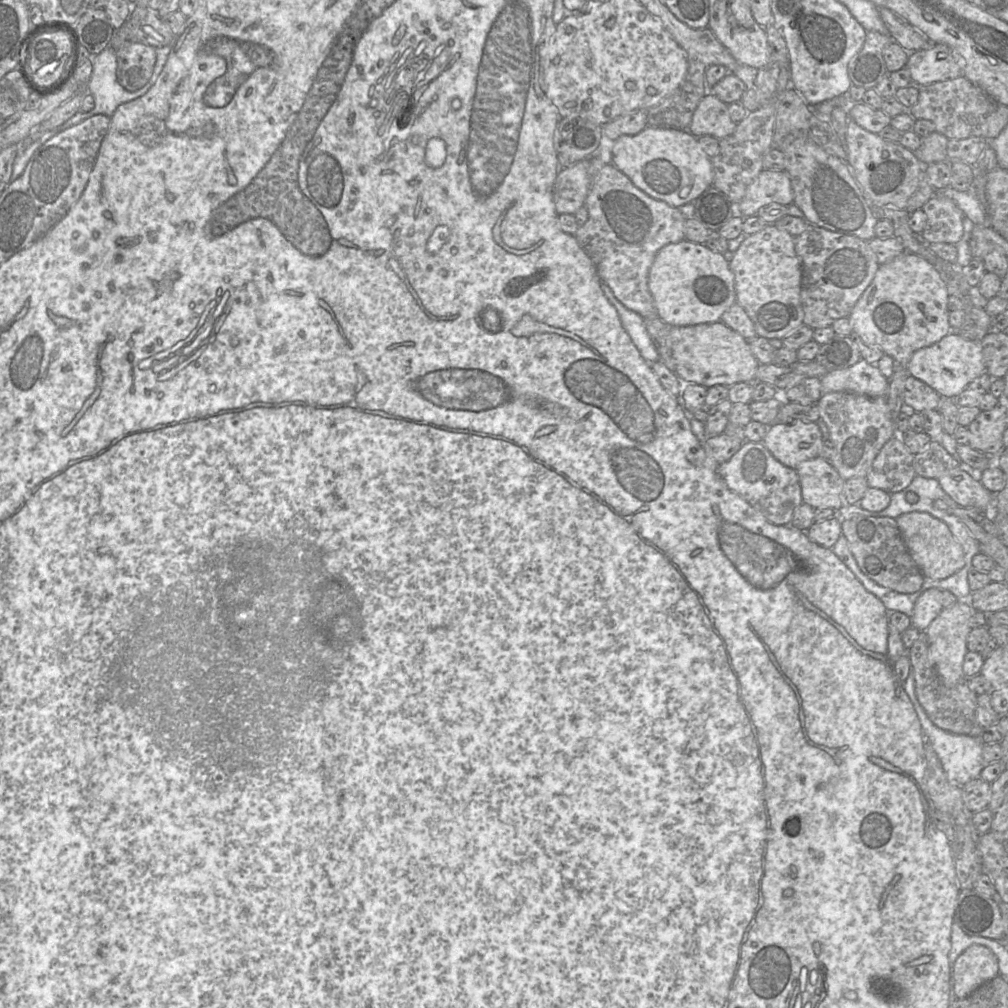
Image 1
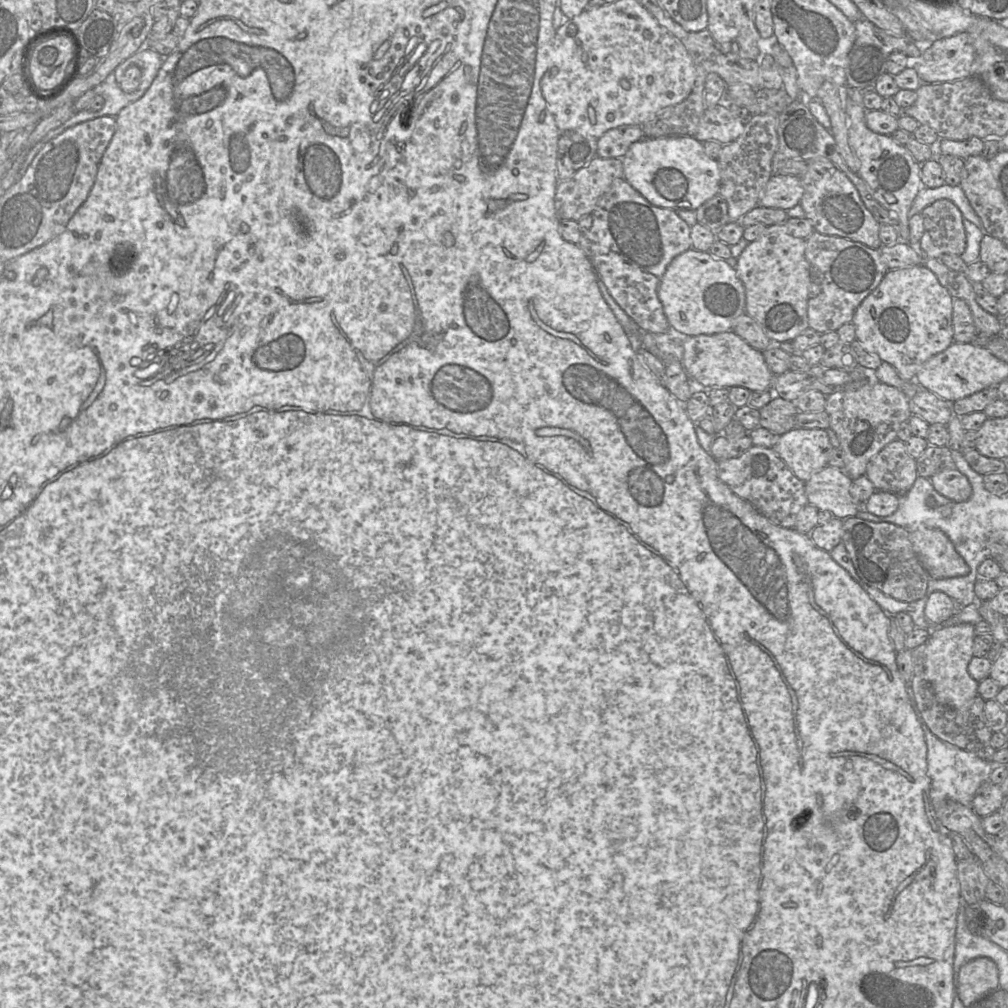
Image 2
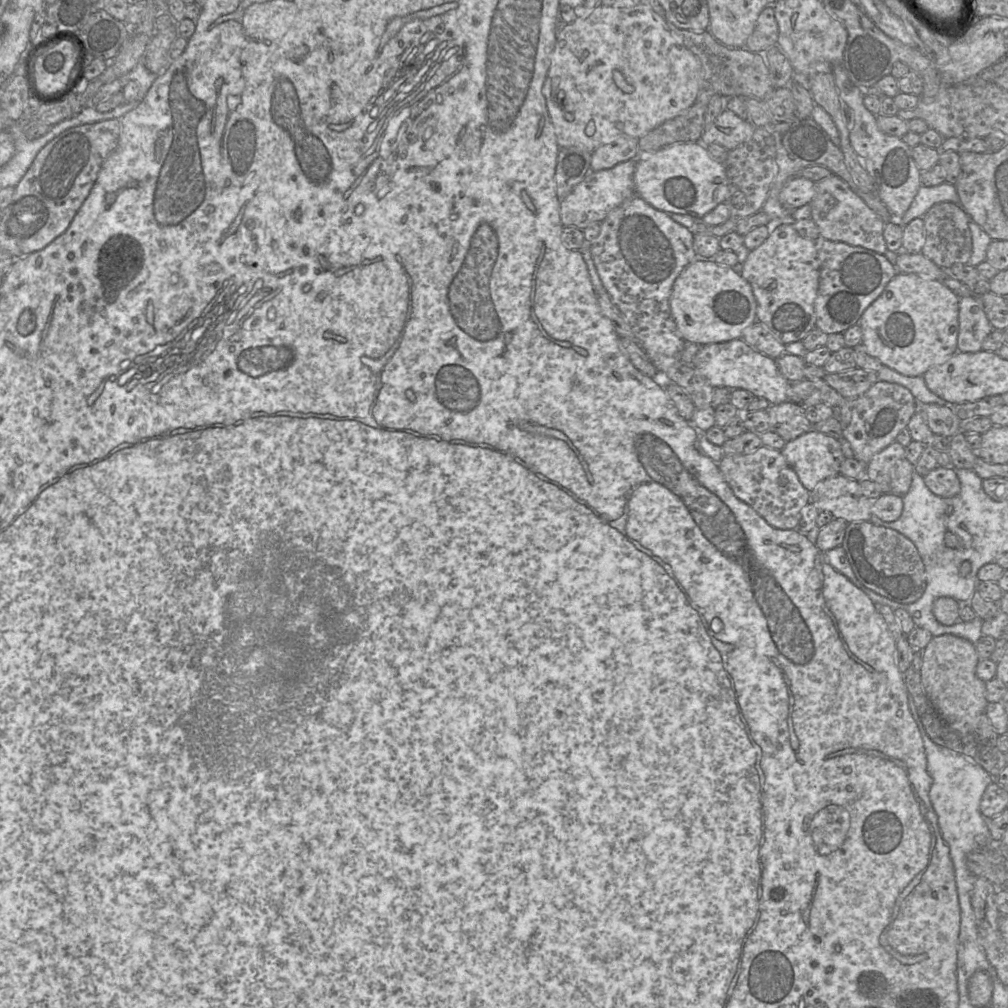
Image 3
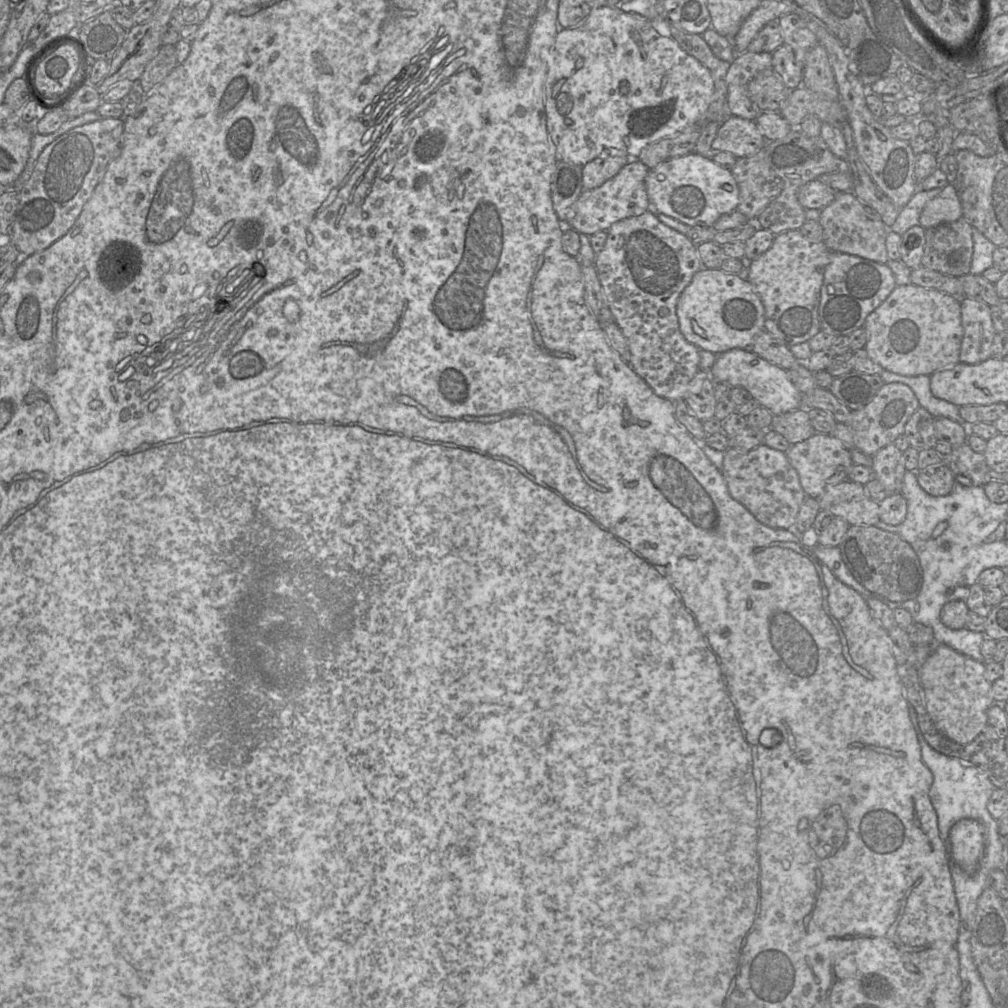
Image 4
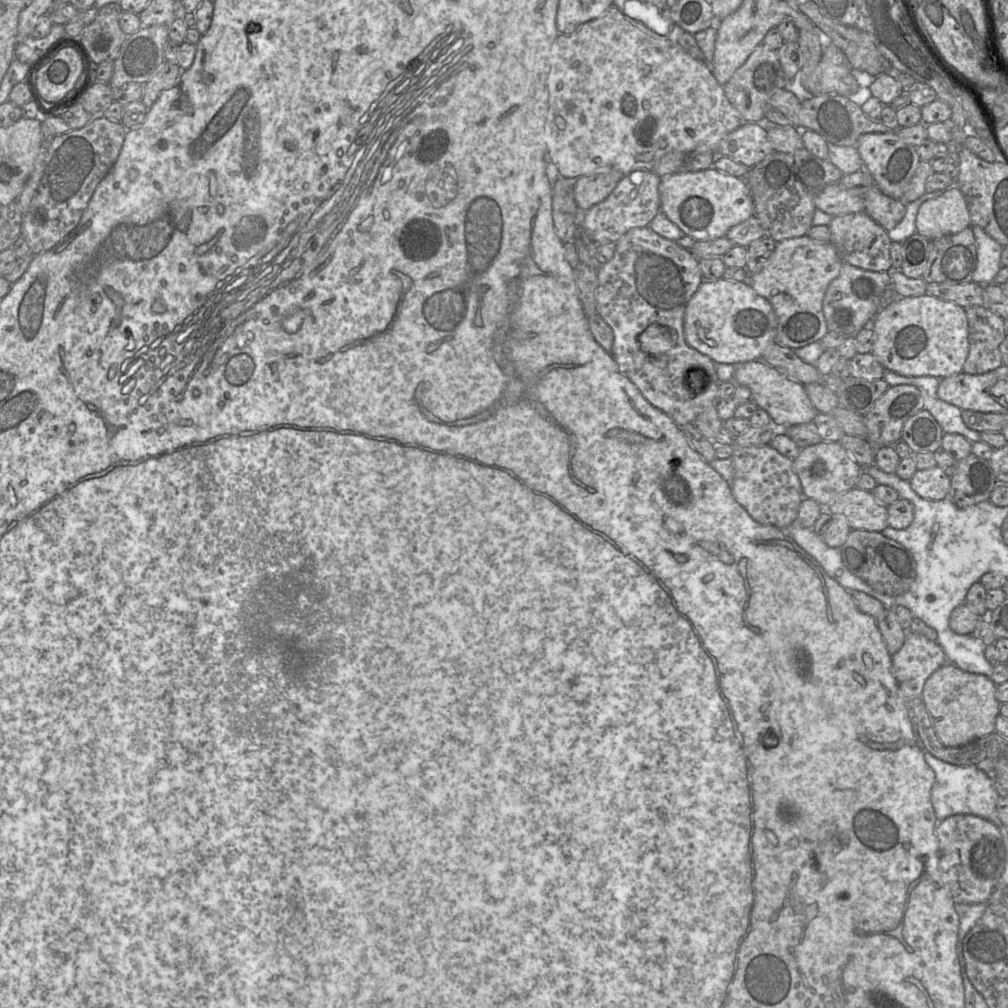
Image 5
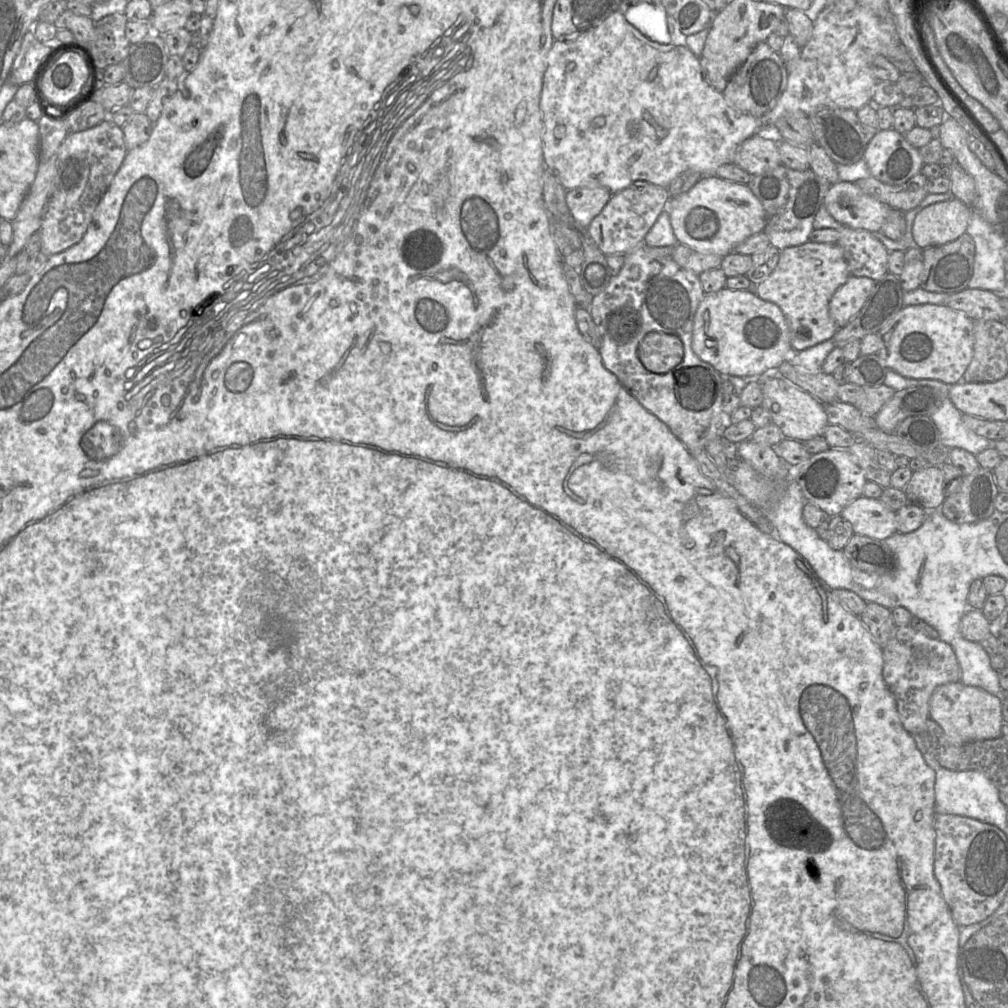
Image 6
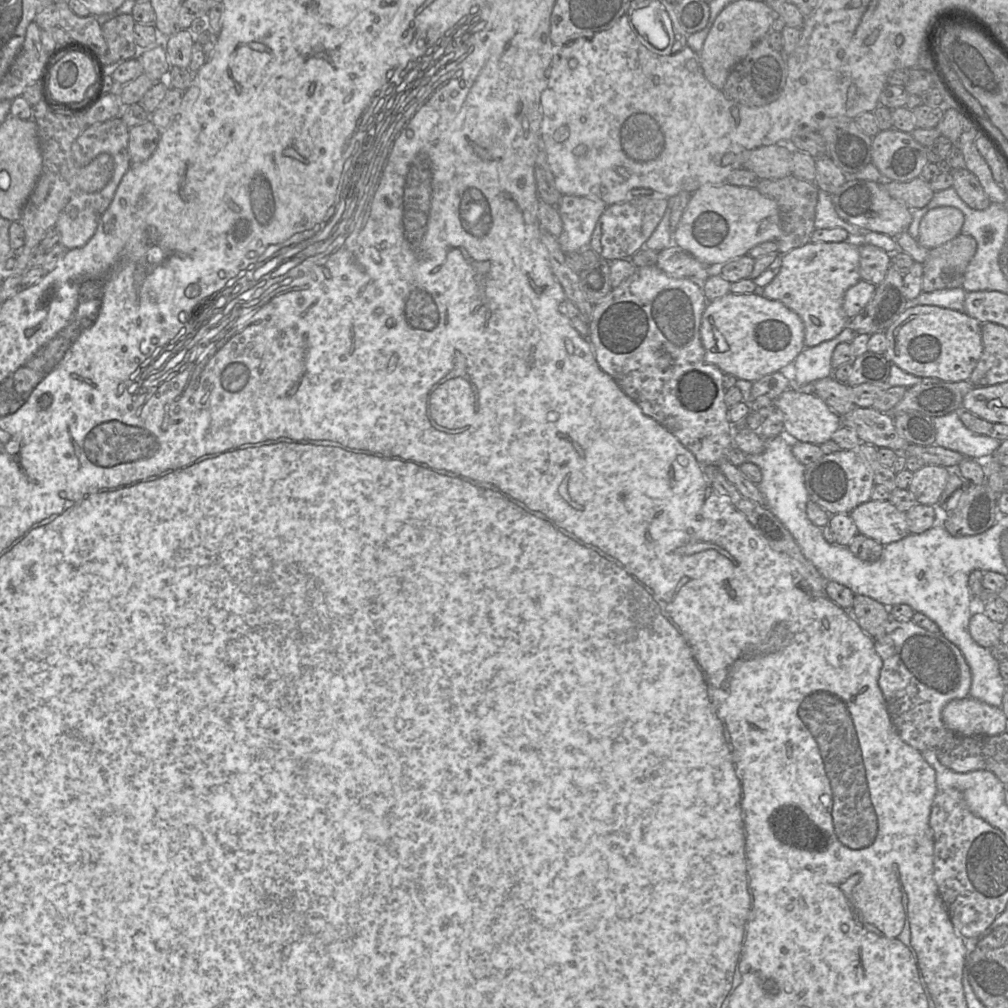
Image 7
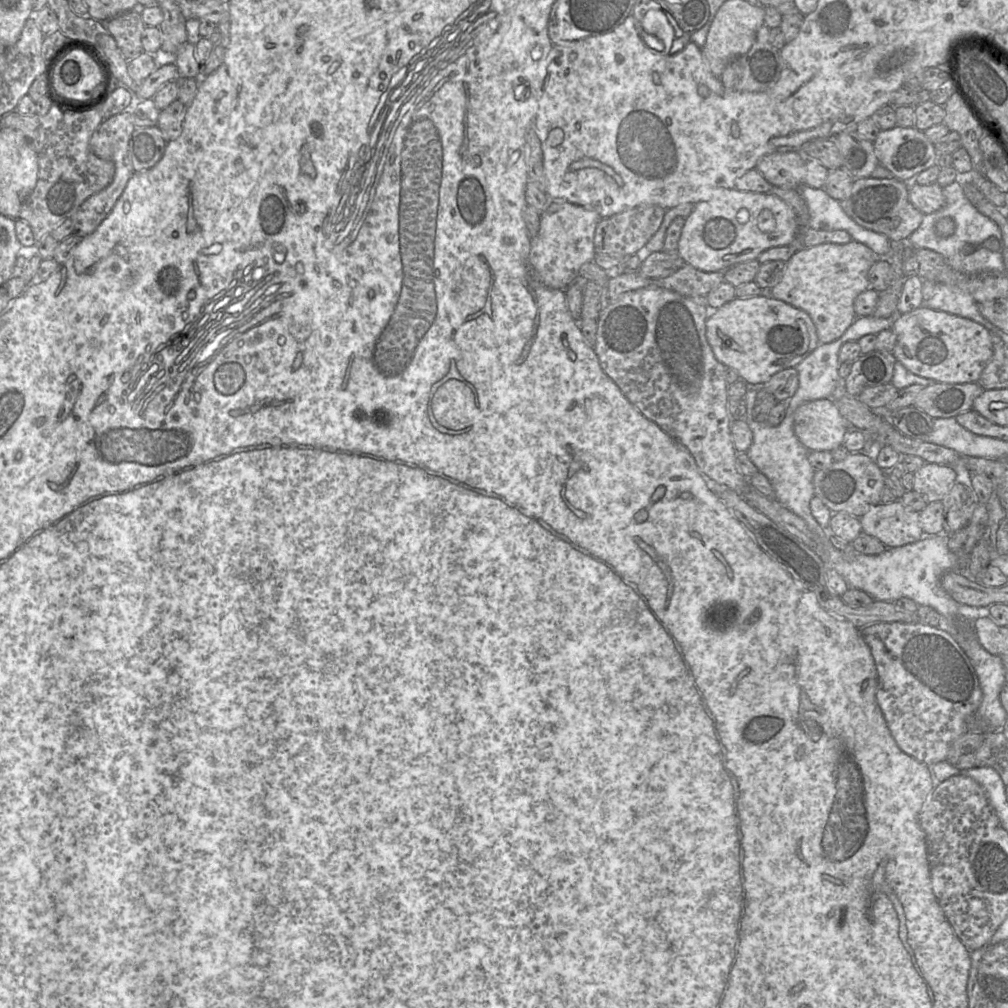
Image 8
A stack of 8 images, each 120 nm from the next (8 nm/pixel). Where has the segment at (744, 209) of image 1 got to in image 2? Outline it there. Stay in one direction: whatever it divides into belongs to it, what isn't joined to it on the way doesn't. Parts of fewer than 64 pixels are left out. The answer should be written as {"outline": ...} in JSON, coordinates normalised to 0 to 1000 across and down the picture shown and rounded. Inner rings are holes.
{"outline":[[[767,173],[753,199],[753,205],[774,206],[781,209],[794,202],[797,191],[794,176]]]}

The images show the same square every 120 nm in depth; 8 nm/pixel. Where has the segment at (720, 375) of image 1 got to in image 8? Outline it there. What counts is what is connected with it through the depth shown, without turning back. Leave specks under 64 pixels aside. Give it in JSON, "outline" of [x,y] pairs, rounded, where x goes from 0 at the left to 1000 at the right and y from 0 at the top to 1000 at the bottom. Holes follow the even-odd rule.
{"outline":[[[825,395],[795,401],[788,409],[788,429],[803,447],[826,447],[844,425]]]}

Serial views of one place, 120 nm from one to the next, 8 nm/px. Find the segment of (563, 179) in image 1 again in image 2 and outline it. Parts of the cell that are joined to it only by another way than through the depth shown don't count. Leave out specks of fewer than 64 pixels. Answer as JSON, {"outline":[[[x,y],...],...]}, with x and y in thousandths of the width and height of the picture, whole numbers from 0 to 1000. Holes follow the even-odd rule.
{"outline":[[[590,155],[566,177],[554,181],[551,191],[551,208],[554,216],[573,220],[578,214],[587,212],[594,196],[612,177],[619,177],[616,157],[595,157]]]}

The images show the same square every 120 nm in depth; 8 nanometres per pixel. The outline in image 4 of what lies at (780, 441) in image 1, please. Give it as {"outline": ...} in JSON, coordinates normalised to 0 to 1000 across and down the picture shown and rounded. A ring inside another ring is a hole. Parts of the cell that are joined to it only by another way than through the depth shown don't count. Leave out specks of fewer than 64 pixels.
{"outline":[[[809,430],[804,435],[786,440],[780,451],[791,467],[794,480],[801,492],[813,493],[819,482],[829,481],[841,474],[846,461],[844,447],[840,446],[830,435],[823,431]]]}

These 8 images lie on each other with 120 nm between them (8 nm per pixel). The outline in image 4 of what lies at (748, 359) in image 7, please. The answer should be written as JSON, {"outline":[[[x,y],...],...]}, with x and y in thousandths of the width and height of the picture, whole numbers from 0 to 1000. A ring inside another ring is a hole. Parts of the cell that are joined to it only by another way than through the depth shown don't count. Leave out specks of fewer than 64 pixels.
{"outline":[[[697,265],[688,273],[673,297],[672,314],[679,335],[693,347],[708,351],[714,351],[728,345],[745,346],[751,332],[759,326],[759,307],[746,282],[731,272],[720,271],[715,267]]]}

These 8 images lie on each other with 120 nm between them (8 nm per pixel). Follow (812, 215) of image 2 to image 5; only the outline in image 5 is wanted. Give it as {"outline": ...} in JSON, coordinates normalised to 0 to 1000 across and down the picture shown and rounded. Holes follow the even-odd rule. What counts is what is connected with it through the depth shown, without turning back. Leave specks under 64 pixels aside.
{"outline":[[[859,209],[827,214],[821,225],[824,230],[822,240],[828,245],[836,260],[863,269],[880,270],[884,268],[884,238],[880,229]]]}

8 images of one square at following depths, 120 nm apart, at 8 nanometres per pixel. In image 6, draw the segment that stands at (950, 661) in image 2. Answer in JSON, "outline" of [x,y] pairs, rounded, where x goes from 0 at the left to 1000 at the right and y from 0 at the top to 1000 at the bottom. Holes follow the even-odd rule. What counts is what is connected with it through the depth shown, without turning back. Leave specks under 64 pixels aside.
{"outline":[[[953,676],[931,681],[922,694],[922,712],[936,724],[939,736],[953,740],[964,735],[986,733],[994,730],[994,690],[987,690]]]}

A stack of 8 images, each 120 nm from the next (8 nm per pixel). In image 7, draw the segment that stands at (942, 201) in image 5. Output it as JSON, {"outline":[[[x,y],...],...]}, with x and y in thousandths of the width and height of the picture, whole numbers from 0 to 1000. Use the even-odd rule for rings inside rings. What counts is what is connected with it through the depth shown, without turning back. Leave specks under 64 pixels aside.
{"outline":[[[945,204],[922,208],[914,217],[910,239],[921,247],[930,246],[953,232],[956,212]]]}

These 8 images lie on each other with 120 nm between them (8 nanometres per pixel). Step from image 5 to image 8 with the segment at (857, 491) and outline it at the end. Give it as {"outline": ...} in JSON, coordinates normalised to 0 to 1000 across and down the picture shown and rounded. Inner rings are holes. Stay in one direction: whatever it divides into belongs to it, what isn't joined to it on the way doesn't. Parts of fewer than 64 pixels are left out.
{"outline":[[[893,496],[866,502],[859,510],[853,513],[853,518],[855,527],[870,534],[879,544],[889,544],[908,539],[917,533],[912,518],[912,508],[898,502]]]}

